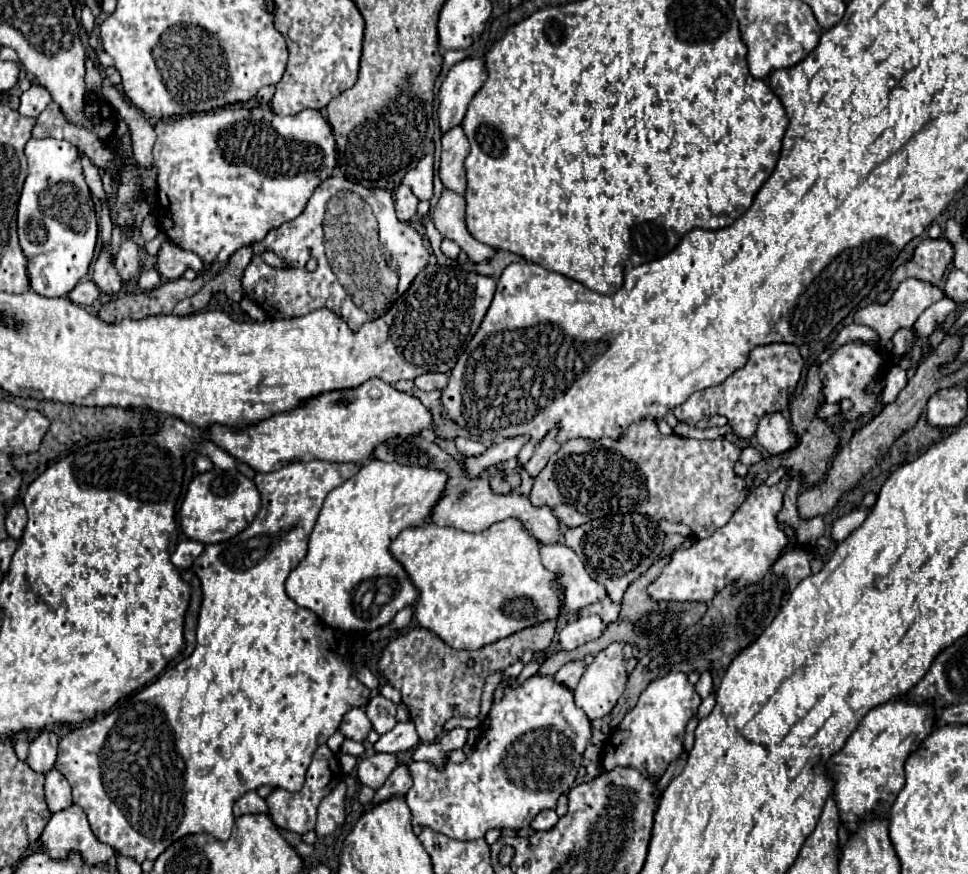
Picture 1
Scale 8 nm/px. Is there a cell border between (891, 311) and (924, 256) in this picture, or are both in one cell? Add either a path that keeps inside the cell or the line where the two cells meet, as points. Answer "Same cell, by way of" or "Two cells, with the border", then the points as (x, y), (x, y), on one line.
Two cells, with the border (893, 291), (906, 278), (924, 279), (932, 284), (940, 285)

